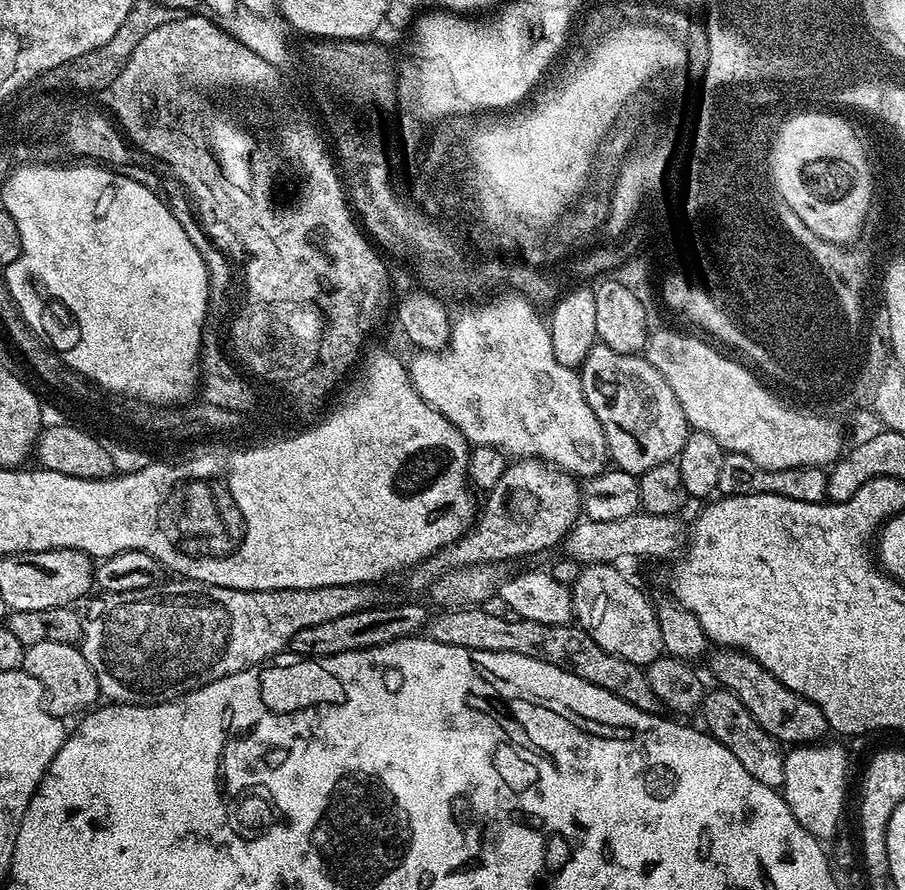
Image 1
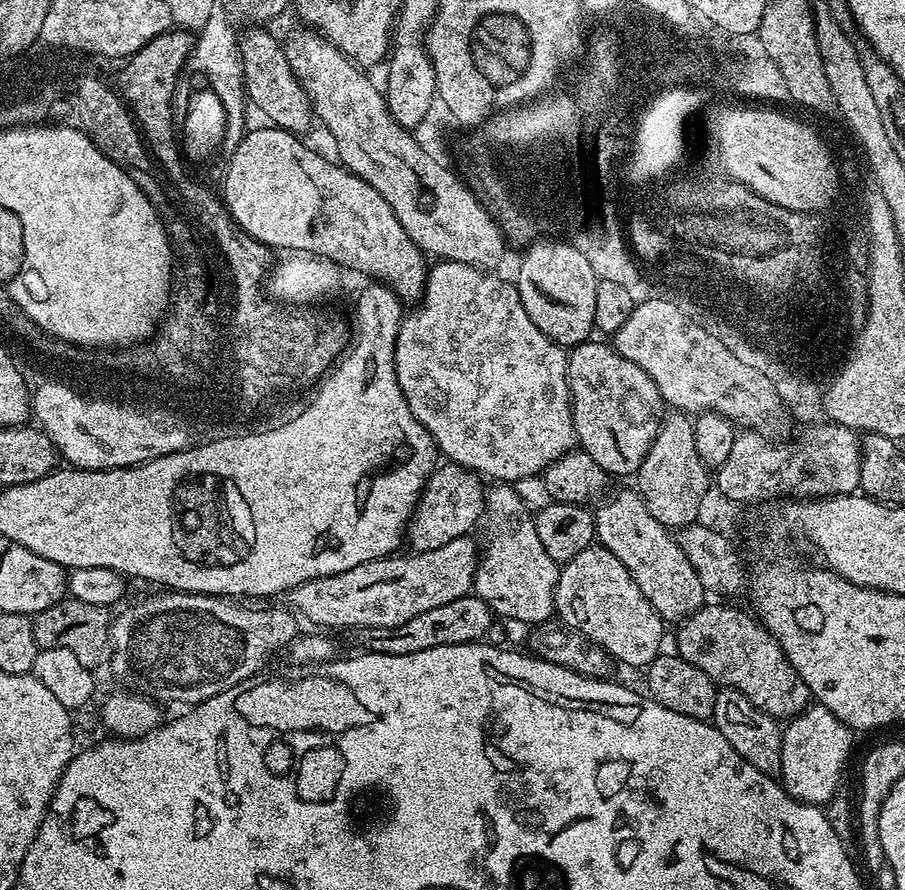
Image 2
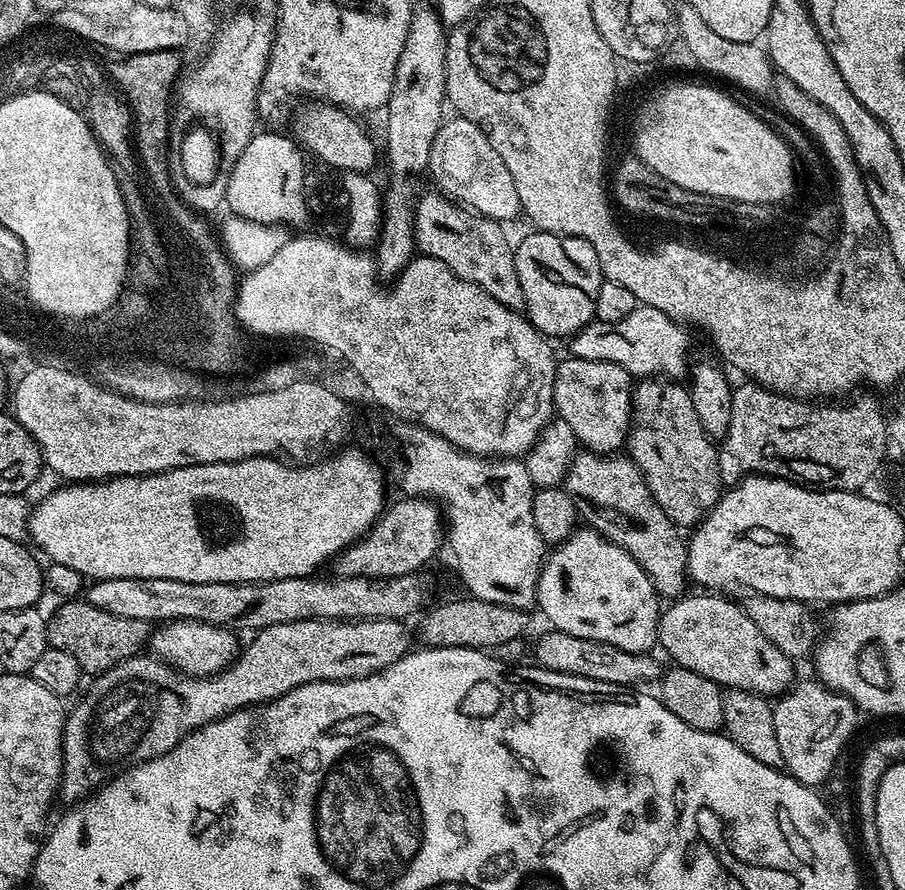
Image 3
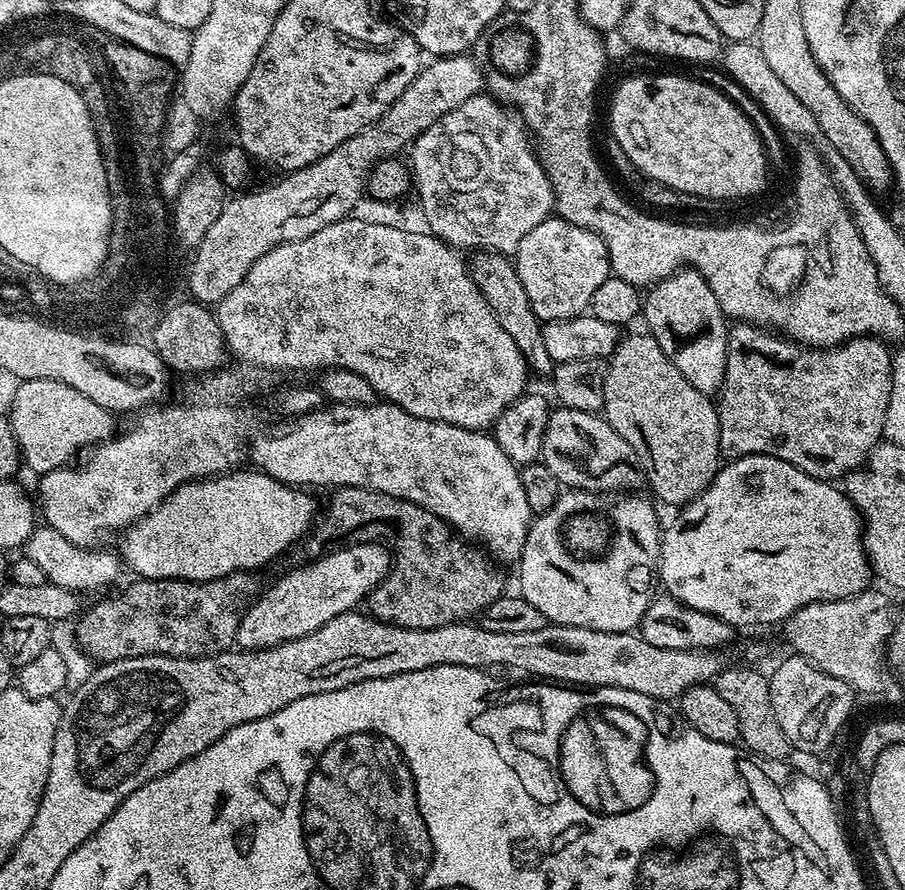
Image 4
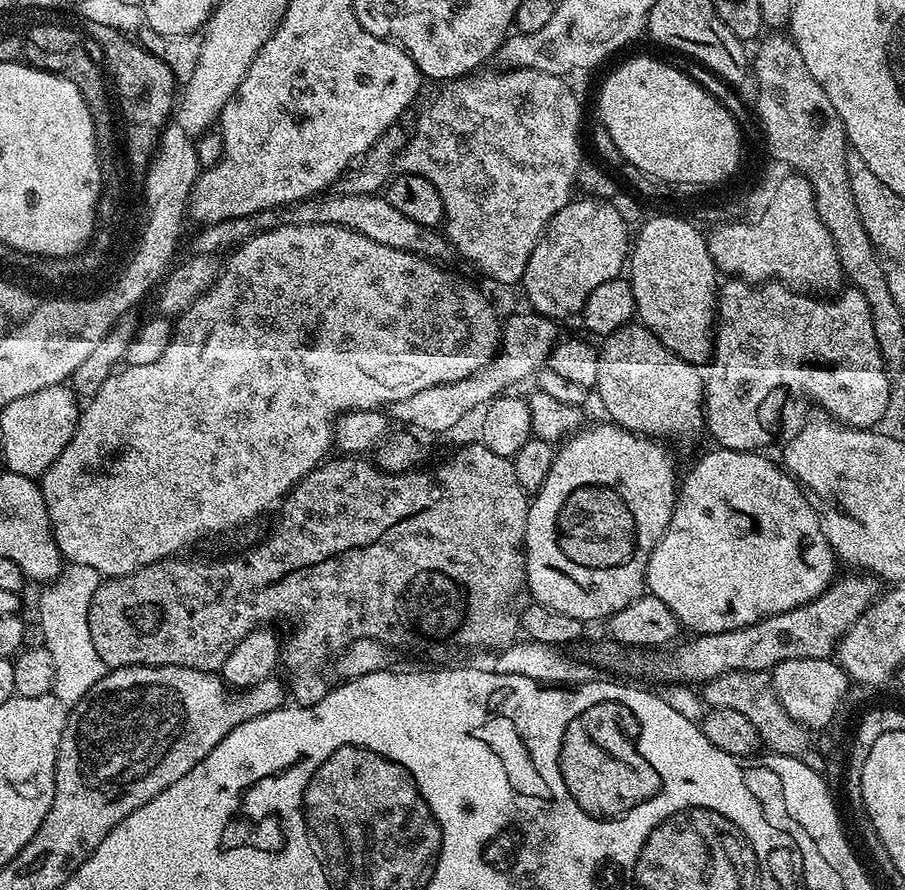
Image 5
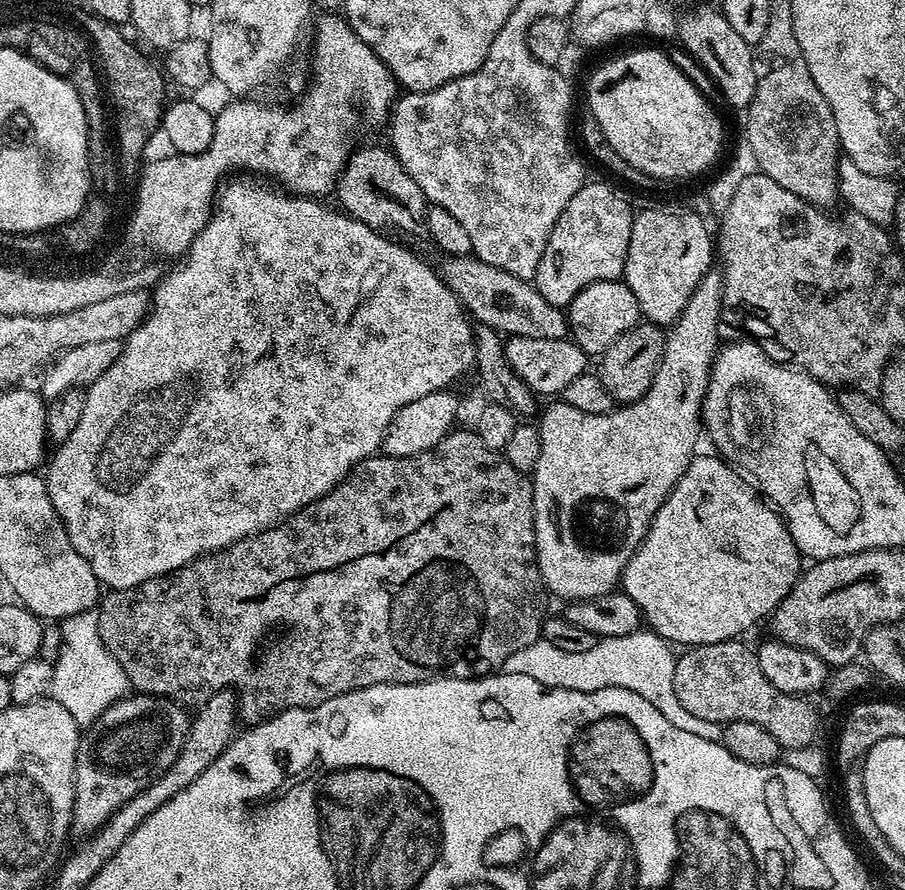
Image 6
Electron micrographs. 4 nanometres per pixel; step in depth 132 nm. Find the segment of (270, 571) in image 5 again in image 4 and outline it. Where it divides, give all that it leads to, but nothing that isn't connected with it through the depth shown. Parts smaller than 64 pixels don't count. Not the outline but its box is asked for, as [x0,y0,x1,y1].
[74,488,505,664]

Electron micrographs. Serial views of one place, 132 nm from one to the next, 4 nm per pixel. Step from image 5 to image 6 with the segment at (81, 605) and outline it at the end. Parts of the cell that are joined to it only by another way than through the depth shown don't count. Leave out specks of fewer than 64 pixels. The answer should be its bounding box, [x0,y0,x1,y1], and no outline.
[51,611,129,726]

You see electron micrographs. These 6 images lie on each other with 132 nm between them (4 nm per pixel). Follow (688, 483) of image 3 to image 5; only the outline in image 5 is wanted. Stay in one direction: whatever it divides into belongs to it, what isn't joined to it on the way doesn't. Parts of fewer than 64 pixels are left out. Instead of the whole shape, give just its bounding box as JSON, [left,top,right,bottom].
[594,324,705,442]

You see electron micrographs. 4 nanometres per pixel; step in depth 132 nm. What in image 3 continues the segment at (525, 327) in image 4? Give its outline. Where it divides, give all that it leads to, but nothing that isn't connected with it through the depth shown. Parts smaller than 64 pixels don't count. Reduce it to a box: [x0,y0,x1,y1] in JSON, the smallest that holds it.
[414,190,524,308]

